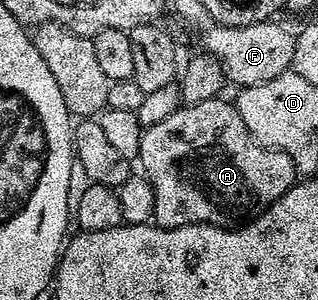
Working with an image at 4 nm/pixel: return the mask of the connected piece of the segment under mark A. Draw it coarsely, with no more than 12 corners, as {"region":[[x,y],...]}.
{"region":[[232,100],[141,135],[153,221],[245,223],[298,180]]}

